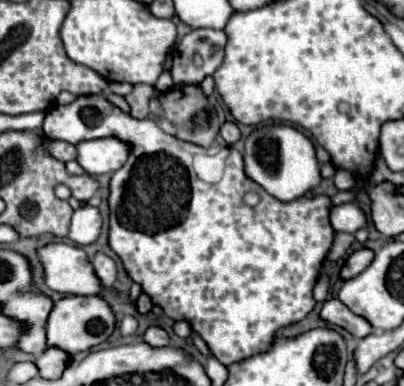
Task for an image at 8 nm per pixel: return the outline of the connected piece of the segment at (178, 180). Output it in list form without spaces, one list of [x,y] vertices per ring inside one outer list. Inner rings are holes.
[[[77,96],[67,106],[55,106],[47,112],[43,134],[49,140],[65,140],[71,144],[105,136],[115,136],[131,144],[127,164],[111,176],[109,246],[123,260],[127,274],[151,296],[153,304],[161,306],[173,320],[189,320],[221,364],[231,366],[233,362],[269,350],[279,328],[303,320],[313,310],[313,286],[335,236],[329,224],[329,210],[333,206],[329,196],[301,196],[291,202],[281,202],[245,174],[243,156],[233,148],[221,182],[207,184],[195,176],[193,156],[217,154],[219,146],[201,148],[181,142],[165,134],[155,120],[135,120],[103,96]],[[249,190],[261,196],[261,202],[253,208],[243,202]]]

